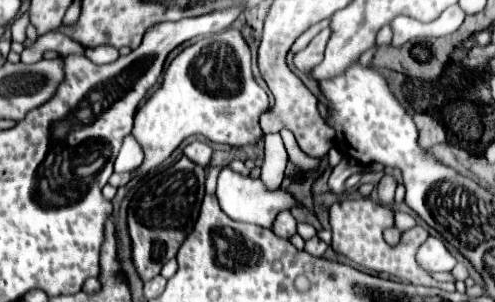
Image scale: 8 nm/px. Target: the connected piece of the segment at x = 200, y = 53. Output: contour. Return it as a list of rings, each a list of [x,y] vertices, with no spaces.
[[[226,29],[186,47],[166,69],[162,87],[138,109],[132,135],[144,147],[144,165],[132,175],[146,175],[164,163],[190,135],[204,135],[230,147],[256,145],[262,137],[259,119],[268,95],[250,71],[250,49],[238,29]]]

